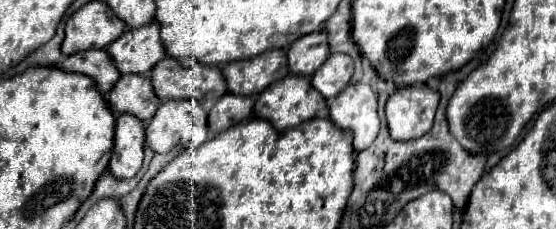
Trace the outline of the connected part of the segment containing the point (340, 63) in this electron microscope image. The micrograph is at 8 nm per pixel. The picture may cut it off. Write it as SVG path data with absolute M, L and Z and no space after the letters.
M331 54L311 76L311 86L325 98L337 96L353 76L353 60L347 54Z

